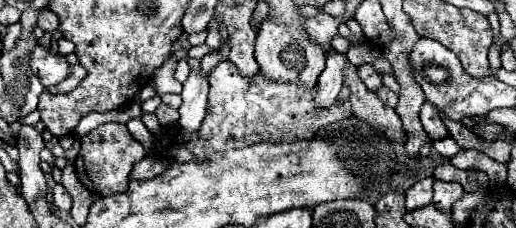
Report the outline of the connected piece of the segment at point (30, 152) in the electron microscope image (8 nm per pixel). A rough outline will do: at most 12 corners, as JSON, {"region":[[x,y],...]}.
{"region":[[22,126],[20,194],[32,204],[48,194],[40,168],[44,142],[34,126]]}

